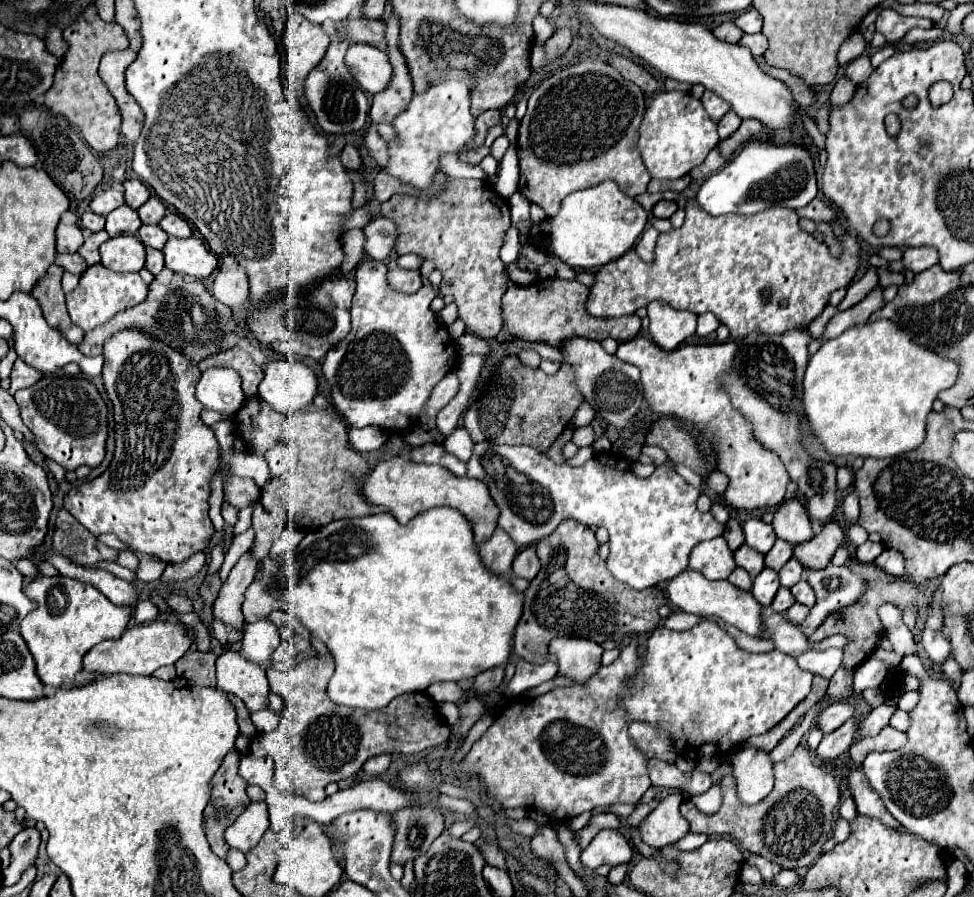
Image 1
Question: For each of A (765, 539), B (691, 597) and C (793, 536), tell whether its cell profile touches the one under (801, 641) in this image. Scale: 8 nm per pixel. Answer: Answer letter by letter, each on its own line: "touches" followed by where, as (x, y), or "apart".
A: apart
B: touches (763, 621)
C: apart

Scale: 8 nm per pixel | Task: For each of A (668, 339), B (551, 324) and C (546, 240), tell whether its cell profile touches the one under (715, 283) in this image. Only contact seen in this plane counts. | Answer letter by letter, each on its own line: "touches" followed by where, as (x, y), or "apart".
A: touches (672, 306)
B: touches (601, 317)
C: touches (615, 259)

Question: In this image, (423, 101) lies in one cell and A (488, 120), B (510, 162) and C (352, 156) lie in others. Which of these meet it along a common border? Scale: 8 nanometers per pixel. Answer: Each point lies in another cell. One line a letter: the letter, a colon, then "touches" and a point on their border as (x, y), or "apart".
A: touches (473, 135)
B: apart
C: apart

